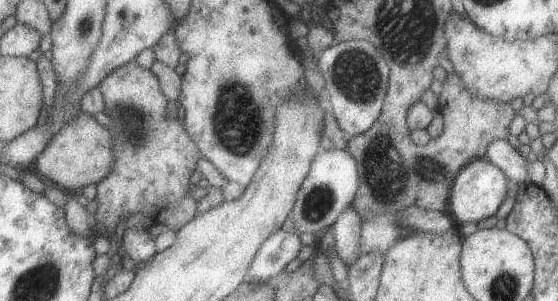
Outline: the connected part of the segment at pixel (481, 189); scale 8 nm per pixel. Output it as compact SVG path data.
M485 158L473 160L468 166L463 166L456 175L450 196L448 207L450 215L455 219L458 226L466 222L480 222L496 214L500 205L506 199L508 193L508 177Z

